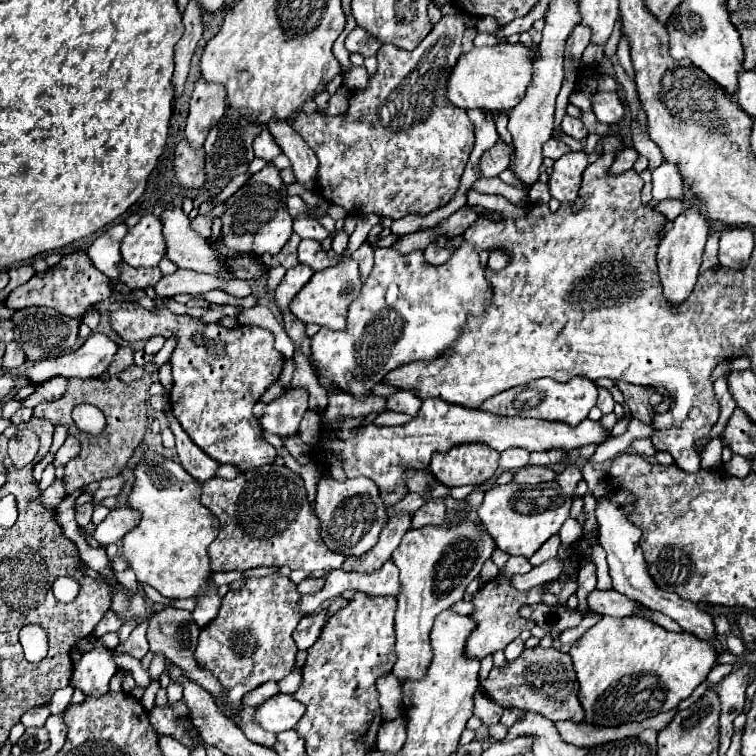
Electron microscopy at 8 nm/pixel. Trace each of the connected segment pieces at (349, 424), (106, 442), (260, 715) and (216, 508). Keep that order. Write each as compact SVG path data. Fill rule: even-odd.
M426 399L420 407L420 413L406 425L400 425L400 427L376 427L374 423L368 423L364 425L364 419L344 419L344 421L332 421L332 425L326 425L326 421L320 421L320 441L318 445L312 449L312 459L322 467L330 467L330 463L334 459L340 459L342 465L344 465L344 473L346 477L350 475L364 475L364 477L370 477L376 485L378 485L378 491L380 491L380 497L388 507L392 507L394 503L398 503L400 499L406 497L408 493L408 487L406 487L406 471L408 469L426 469L432 455L434 453L444 453L456 445L464 445L464 443L484 443L496 451L504 451L504 449L510 449L510 447L522 447L526 451L548 451L548 449L566 449L566 451L572 451L572 449L578 449L578 447L584 447L584 445L590 445L590 443L604 443L610 433L606 433L602 429L602 425L598 421L590 421L590 419L584 419L580 425L576 427L568 427L564 423L552 423L552 421L542 421L542 419L520 419L520 417L498 417L498 415L492 415L492 413L484 413L484 411L478 411L478 409L466 409L466 407L460 407L460 405L452 405L452 403L446 403L442 399Z
M124 347L118 349L118 353L114 355L112 365L108 367L110 379L102 381L102 379L70 379L68 381L68 389L64 393L62 399L58 401L50 401L50 403L42 403L38 407L34 407L34 417L42 417L52 421L54 425L64 423L68 425L68 433L76 435L82 443L82 451L76 459L72 459L66 465L66 475L64 475L64 485L68 489L68 493L74 493L76 489L92 483L92 481L100 481L106 479L104 475L116 477L130 461L130 457L134 455L134 451L142 445L144 435L150 427L150 417L148 417L148 385L144 381L134 381L130 385L122 383L118 379L118 373L126 367L130 367L132 361L132 349ZM80 403L90 403L94 407L98 407L104 417L106 417L106 427L98 437L86 437L86 433L80 433L80 429L76 429L76 425L72 425L72 409Z
M278 693L258 707L256 721L260 721L260 727L264 727L266 731L280 733L294 729L304 713L306 709L300 701L296 701L292 695Z
M266 465L266 467L258 467L252 471L240 473L232 481L212 477L206 483L202 483L200 503L204 507L208 507L220 521L220 535L210 545L210 559L212 559L214 571L246 571L246 569L254 569L254 567L288 565L290 569L302 569L302 571L310 573L310 571L342 569L342 563L346 561L346 557L340 557L340 555L328 551L328 547L320 539L318 517L312 515L310 503L306 499L304 483L288 467Z

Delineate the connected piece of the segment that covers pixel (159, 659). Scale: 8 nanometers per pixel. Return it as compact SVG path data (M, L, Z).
M155 653L155 656L148 670L152 680L157 680L165 670L164 659L164 655L161 653Z

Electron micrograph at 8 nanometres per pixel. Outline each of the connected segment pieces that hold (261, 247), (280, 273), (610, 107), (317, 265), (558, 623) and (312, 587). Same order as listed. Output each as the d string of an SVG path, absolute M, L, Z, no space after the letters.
M270 163L260 173L254 173L248 185L226 201L226 207L222 233L224 247L230 251L254 251L258 257L264 253L276 255L292 235L292 217L286 207L286 185L282 183L276 167Z
M284 267L270 269L268 271L268 291L274 291L280 285L280 281L284 279L284 275L286 275L286 269Z
M598 91L592 95L592 111L600 123L612 125L624 117L624 105L618 99L616 91Z
M302 239L298 245L298 261L312 267L314 271L322 271L326 267L332 267L334 261L328 259L326 251L322 249L320 241L316 239Z
M544 603L538 605L526 605L520 609L520 615L524 619L532 619L536 621L538 627L546 629L548 633L564 633L566 629L578 627L578 623L582 621L582 615L568 611L566 607L548 607Z
M304 579L304 581L298 583L298 591L300 591L302 595L318 593L322 587L324 587L324 579Z

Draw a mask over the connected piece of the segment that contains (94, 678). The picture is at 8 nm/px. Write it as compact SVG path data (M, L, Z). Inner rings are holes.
M96 639L94 649L84 653L82 659L74 665L70 685L80 689L84 695L100 697L102 693L108 693L108 681L116 671L118 667L112 659L112 653L100 639Z

